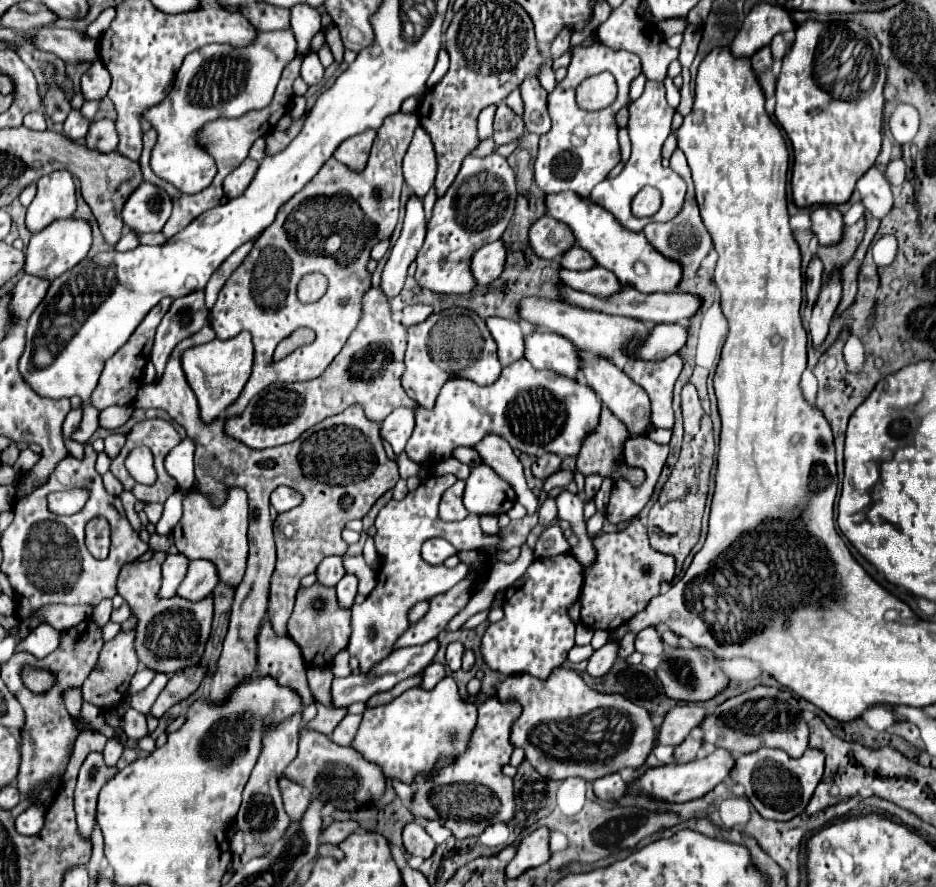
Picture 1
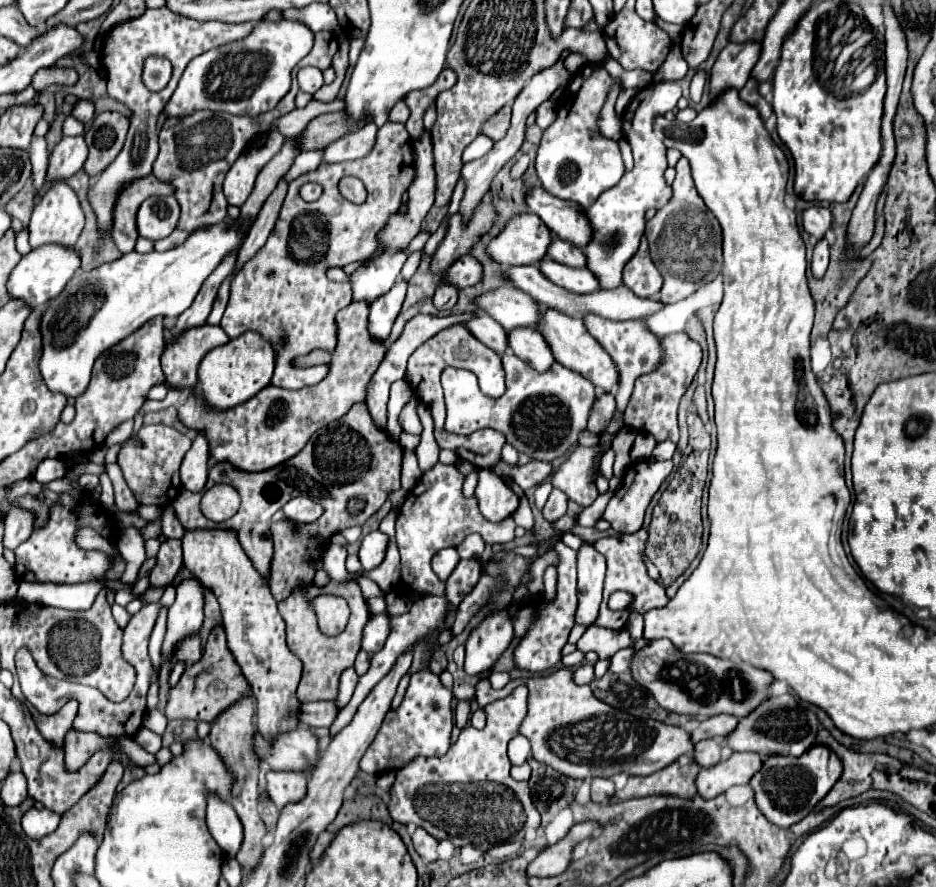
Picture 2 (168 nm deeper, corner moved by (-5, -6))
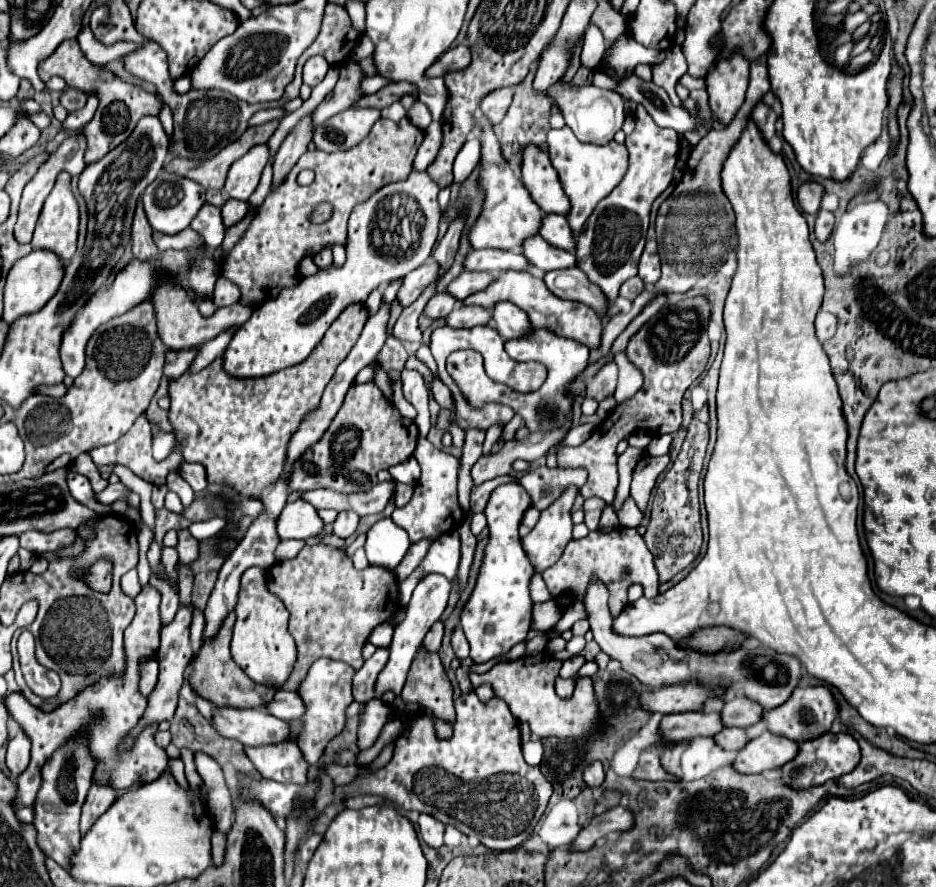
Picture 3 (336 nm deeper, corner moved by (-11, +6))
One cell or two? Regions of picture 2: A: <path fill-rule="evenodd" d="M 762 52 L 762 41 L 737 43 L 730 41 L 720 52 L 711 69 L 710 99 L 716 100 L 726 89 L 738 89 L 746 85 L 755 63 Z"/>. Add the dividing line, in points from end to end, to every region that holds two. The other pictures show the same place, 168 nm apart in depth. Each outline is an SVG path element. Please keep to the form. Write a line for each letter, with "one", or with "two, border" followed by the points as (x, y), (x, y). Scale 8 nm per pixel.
A: one

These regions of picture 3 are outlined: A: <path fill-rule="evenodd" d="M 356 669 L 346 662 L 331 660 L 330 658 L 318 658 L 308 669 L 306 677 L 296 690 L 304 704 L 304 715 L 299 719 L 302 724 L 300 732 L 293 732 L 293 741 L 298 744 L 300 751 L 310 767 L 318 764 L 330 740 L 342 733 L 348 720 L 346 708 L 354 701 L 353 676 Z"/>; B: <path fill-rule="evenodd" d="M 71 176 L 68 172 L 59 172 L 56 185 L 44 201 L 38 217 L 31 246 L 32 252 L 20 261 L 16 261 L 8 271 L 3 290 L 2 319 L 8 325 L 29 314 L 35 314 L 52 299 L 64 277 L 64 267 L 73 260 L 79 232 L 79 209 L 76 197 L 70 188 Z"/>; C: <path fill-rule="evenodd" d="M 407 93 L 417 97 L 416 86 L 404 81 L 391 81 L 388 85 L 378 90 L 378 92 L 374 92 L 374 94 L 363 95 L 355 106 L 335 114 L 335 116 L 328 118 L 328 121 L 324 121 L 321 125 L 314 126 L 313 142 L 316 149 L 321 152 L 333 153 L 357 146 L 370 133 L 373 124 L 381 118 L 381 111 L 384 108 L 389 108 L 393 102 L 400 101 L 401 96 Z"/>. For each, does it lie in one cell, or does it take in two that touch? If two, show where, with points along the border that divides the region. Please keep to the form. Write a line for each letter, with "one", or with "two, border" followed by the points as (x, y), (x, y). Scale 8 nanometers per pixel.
A: one
B: two, border (33, 249), (51, 251), (63, 267)
C: two, border (355, 105), (376, 107), (381, 110)

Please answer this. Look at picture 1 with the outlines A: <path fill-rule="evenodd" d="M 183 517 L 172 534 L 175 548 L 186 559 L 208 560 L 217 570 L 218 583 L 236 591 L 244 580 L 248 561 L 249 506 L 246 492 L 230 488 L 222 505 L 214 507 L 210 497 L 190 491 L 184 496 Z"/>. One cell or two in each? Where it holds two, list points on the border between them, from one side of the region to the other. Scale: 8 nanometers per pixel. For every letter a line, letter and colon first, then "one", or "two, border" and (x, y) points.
A: one

